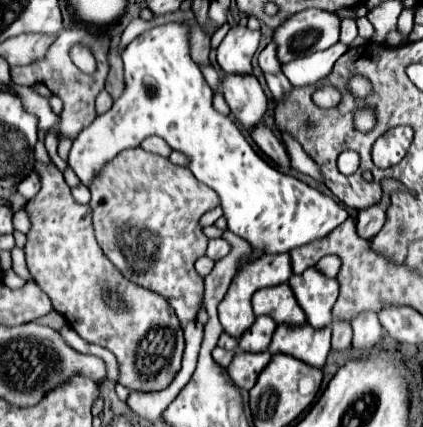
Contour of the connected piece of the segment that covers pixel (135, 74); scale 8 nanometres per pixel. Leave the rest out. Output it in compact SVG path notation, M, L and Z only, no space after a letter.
M185 23L157 25L157 27L141 33L137 39L133 39L127 45L127 49L121 55L123 63L125 63L123 95L113 103L113 107L107 113L99 115L73 141L73 147L69 153L69 167L73 167L73 171L77 173L81 183L89 185L91 179L95 177L95 171L101 171L101 167L107 163L107 159L113 159L123 149L139 147L139 143L145 137L159 135L173 149L185 153L191 161L189 169L193 171L193 175L219 195L229 231L233 231L235 235L249 241L251 247L261 253L277 255L277 253L285 253L295 247L307 245L311 241L323 239L341 221L345 221L349 215L337 201L333 201L329 195L321 193L319 189L309 187L307 183L271 167L263 157L259 157L253 151L253 147L247 143L247 139L239 131L239 127L229 117L225 117L213 109L213 91L207 85L201 69L193 63L189 53L191 53L189 25L185 25Z

